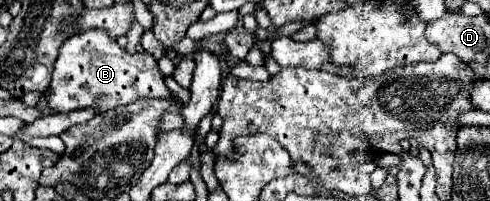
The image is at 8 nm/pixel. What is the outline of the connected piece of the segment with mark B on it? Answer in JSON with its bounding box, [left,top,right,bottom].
[43,29,173,113]

